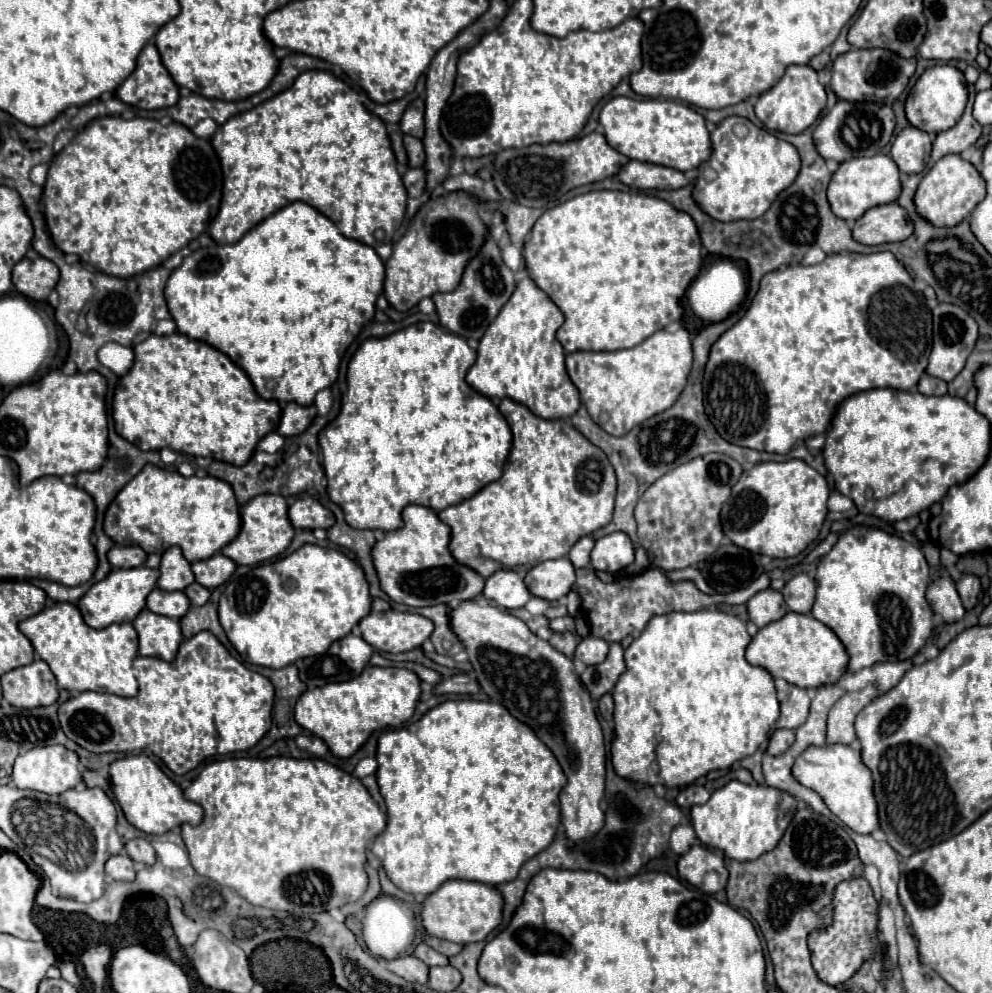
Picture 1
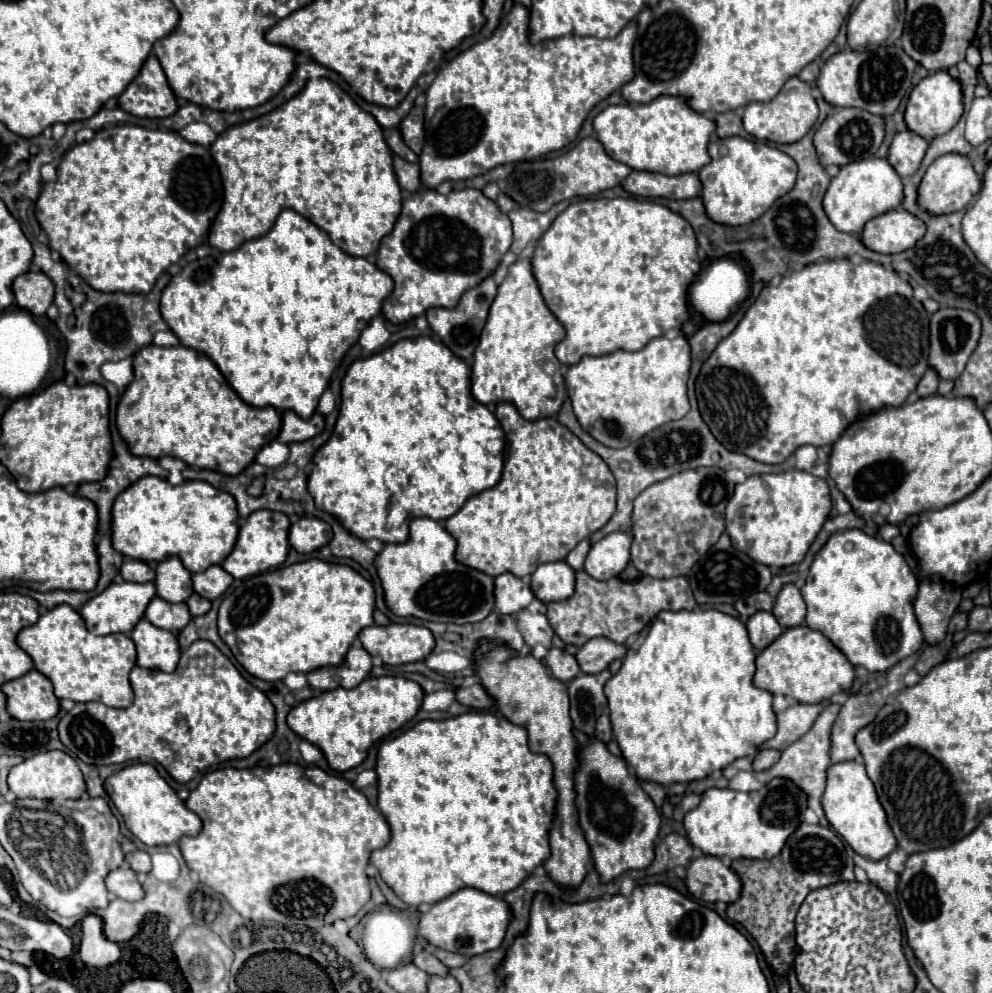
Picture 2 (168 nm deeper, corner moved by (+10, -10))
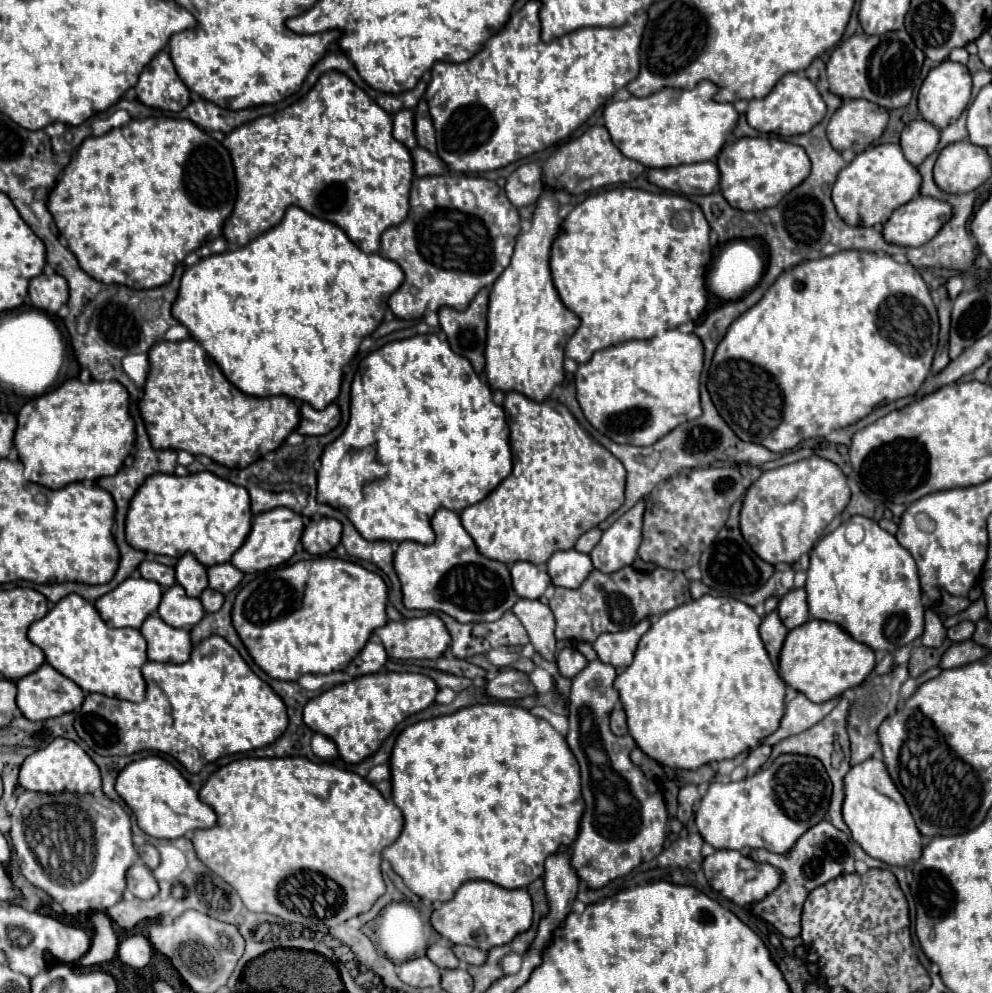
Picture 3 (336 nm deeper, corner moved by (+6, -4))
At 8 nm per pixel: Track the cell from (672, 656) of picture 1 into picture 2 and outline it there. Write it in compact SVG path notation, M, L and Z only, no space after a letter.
M663 610L657 614L657 618L649 624L647 632L643 632L627 650L627 656L623 658L621 670L605 684L605 696L609 700L609 710L611 710L611 726L615 740L623 752L623 758L627 764L635 770L639 780L651 780L659 782L663 786L669 786L673 782L691 782L691 780L701 780L709 776L713 770L721 770L729 766L733 760L755 754L763 742L773 738L777 732L777 722L775 722L775 712L773 712L773 694L767 690L761 690L753 684L753 674L755 674L755 650L749 642L749 634L745 624L729 614L723 614L719 610Z

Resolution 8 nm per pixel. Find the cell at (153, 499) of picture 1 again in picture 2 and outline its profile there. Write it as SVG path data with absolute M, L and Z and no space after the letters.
M145 476L121 492L113 504L113 548L117 552L145 562L179 556L193 574L221 564L235 546L237 530L235 498L203 480L187 480L173 486L163 478Z

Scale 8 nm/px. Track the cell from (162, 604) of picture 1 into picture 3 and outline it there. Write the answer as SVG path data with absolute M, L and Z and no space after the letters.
M179 584L165 590L157 612L173 628L191 628L205 614L199 598L189 598Z

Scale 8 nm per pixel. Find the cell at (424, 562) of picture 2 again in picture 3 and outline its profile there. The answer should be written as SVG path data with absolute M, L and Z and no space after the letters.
M439 508L431 518L435 542L425 546L419 542L401 542L393 568L401 582L401 594L405 608L445 612L457 622L493 622L511 610L517 596L511 586L509 570L503 562L481 556L473 538L463 528L459 514Z

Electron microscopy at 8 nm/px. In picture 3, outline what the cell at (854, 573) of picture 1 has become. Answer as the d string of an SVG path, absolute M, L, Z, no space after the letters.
M853 516L851 522L865 528L865 538L859 544L853 546L845 540L845 524L841 524L811 550L805 584L809 614L811 618L839 624L853 640L867 644L873 652L895 652L921 638L925 630L925 606L913 556L871 518Z

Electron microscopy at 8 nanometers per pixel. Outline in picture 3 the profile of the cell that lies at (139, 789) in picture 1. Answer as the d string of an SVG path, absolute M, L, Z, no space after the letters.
M147 756L127 764L117 776L115 790L133 810L139 828L153 838L181 838L197 828L211 828L217 820L215 812L199 800L197 792L187 784L179 770L159 756Z

